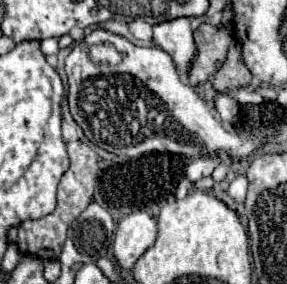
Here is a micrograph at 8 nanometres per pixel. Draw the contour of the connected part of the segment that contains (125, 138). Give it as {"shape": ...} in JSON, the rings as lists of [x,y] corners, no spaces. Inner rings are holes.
{"shape":[[[94,29],[82,43],[74,45],[66,57],[66,75],[68,105],[74,121],[94,145],[114,155],[142,157],[152,151],[168,151],[186,157],[228,153],[236,159],[244,159],[264,141],[226,131],[194,89],[180,79],[172,57],[156,45],[140,47],[122,35]],[[98,43],[114,45],[120,53],[120,63],[92,63],[90,47]],[[174,131],[180,131],[182,139],[176,139],[172,135]]]}

